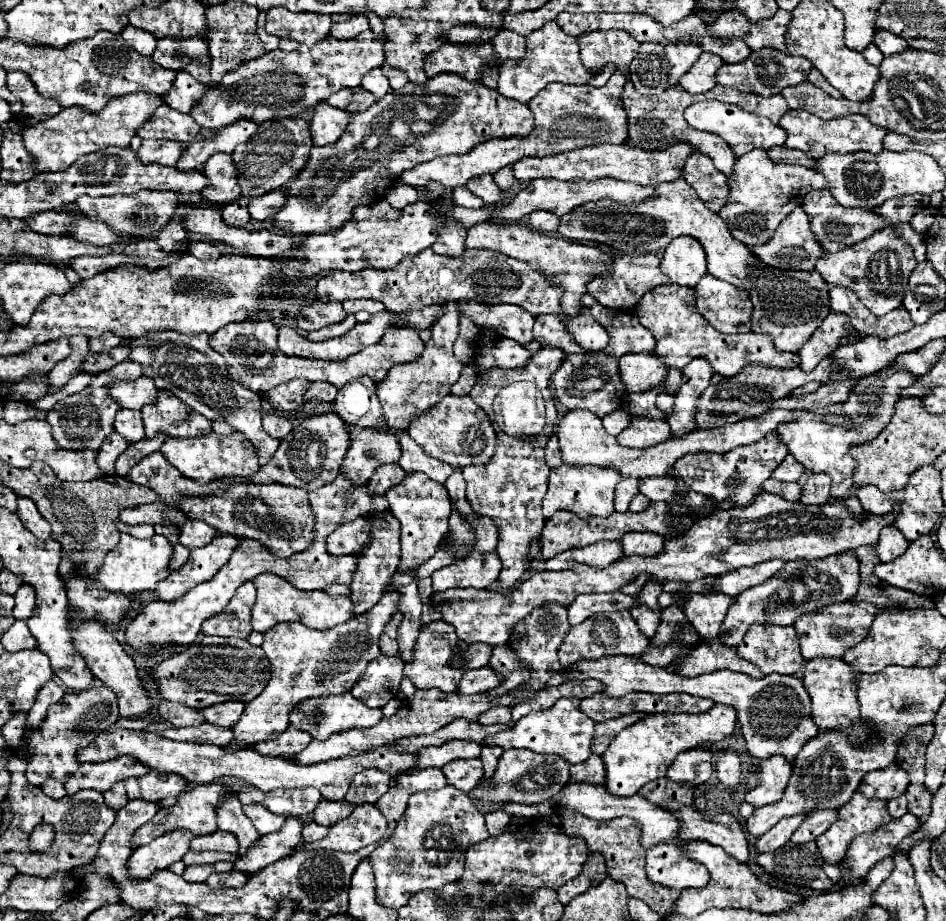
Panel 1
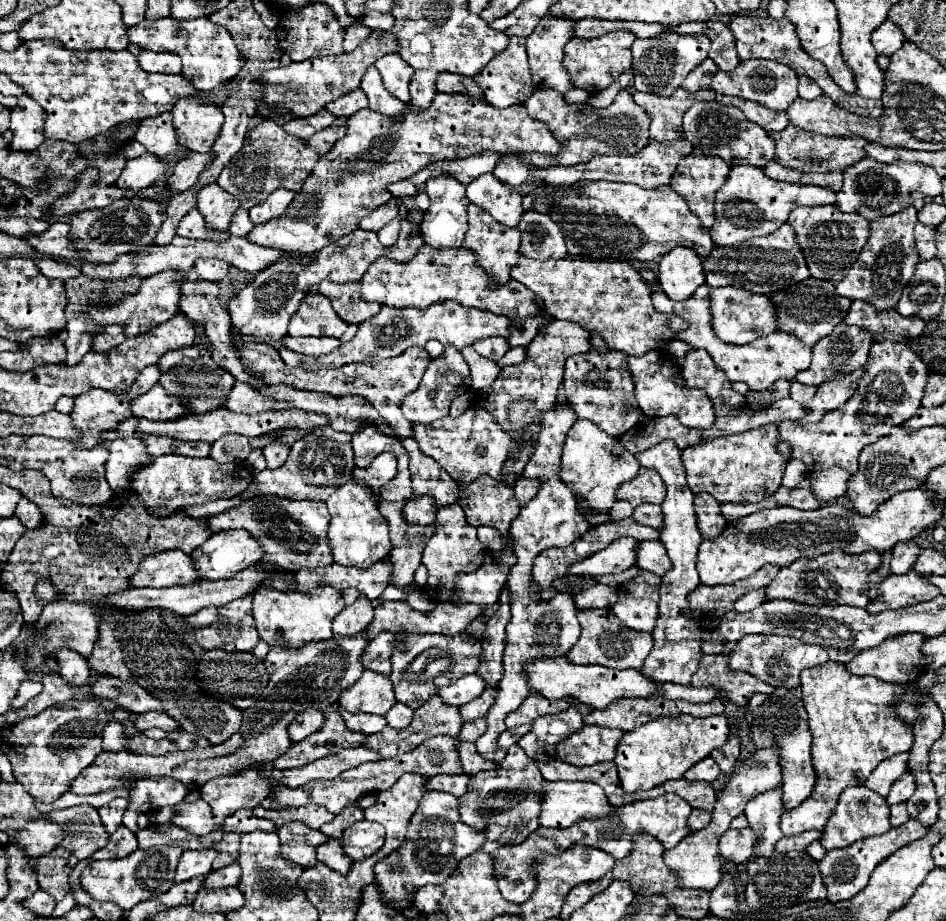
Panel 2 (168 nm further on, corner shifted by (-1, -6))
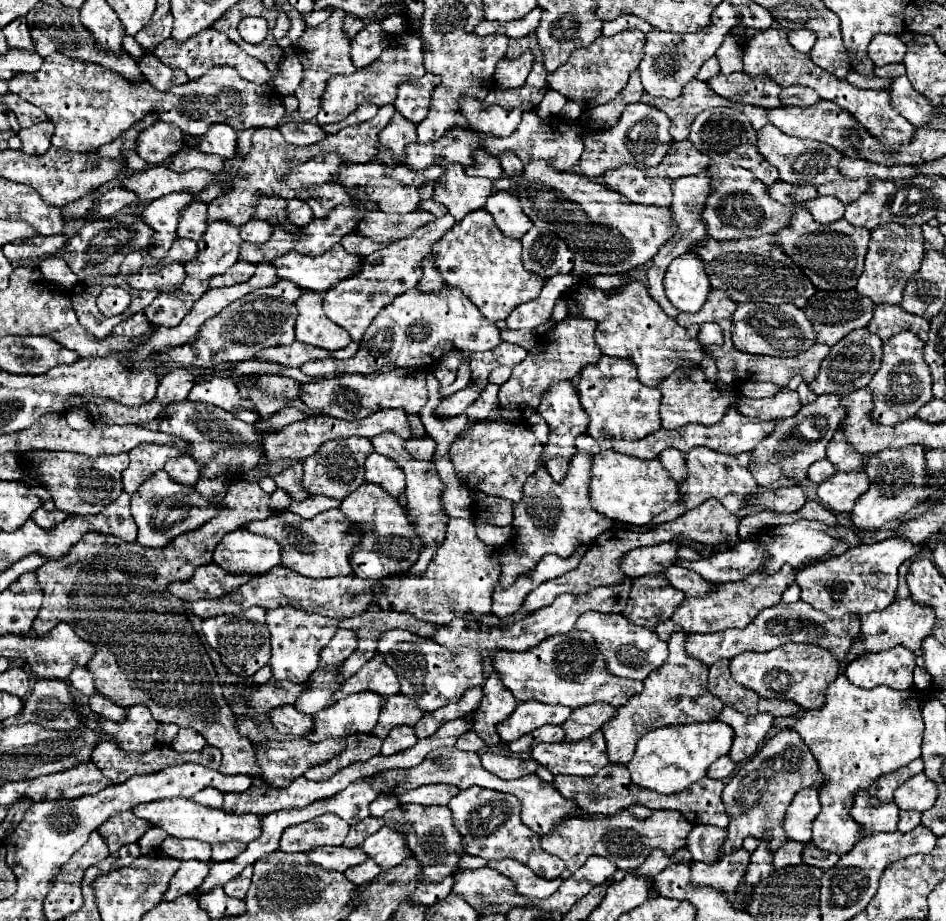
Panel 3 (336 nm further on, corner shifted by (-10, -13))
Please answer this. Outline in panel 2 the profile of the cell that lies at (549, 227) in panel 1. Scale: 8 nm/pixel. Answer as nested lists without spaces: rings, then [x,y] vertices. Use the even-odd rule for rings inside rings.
[[[527,211],[519,223],[521,253],[531,259],[561,259],[567,255],[563,233],[549,215]]]

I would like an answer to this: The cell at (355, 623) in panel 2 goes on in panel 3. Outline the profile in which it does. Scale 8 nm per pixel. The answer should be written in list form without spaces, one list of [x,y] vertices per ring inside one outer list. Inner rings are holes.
[[[338,630],[334,634],[334,638],[330,640],[330,644],[326,644],[326,648],[322,648],[320,668],[340,666],[356,650],[356,644],[358,644],[356,632],[352,632],[352,630]]]

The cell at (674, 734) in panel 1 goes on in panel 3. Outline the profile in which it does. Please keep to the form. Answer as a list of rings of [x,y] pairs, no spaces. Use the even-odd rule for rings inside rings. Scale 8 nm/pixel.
[[[692,722],[692,724],[680,724],[680,726],[666,726],[660,730],[652,730],[646,736],[642,736],[636,744],[636,754],[628,762],[628,770],[632,774],[632,782],[656,790],[660,794],[674,794],[690,784],[698,782],[706,776],[706,770],[714,760],[730,752],[734,730],[720,722]]]

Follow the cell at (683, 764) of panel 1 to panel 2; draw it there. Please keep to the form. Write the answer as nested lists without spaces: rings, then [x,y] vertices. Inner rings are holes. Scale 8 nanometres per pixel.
[[[705,757],[705,761],[699,761],[697,765],[693,765],[693,769],[689,769],[685,773],[685,779],[689,781],[709,781],[713,783],[717,777],[721,775],[721,771],[717,769],[717,763],[711,757]]]

